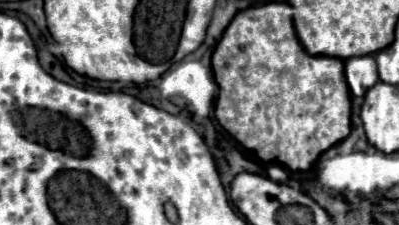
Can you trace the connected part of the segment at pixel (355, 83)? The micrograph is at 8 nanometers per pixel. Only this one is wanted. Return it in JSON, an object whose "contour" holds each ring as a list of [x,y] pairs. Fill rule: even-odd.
{"contour":[[[373,55],[351,57],[345,61],[345,77],[353,95],[363,97],[367,89],[371,89],[379,81],[377,63]]]}

